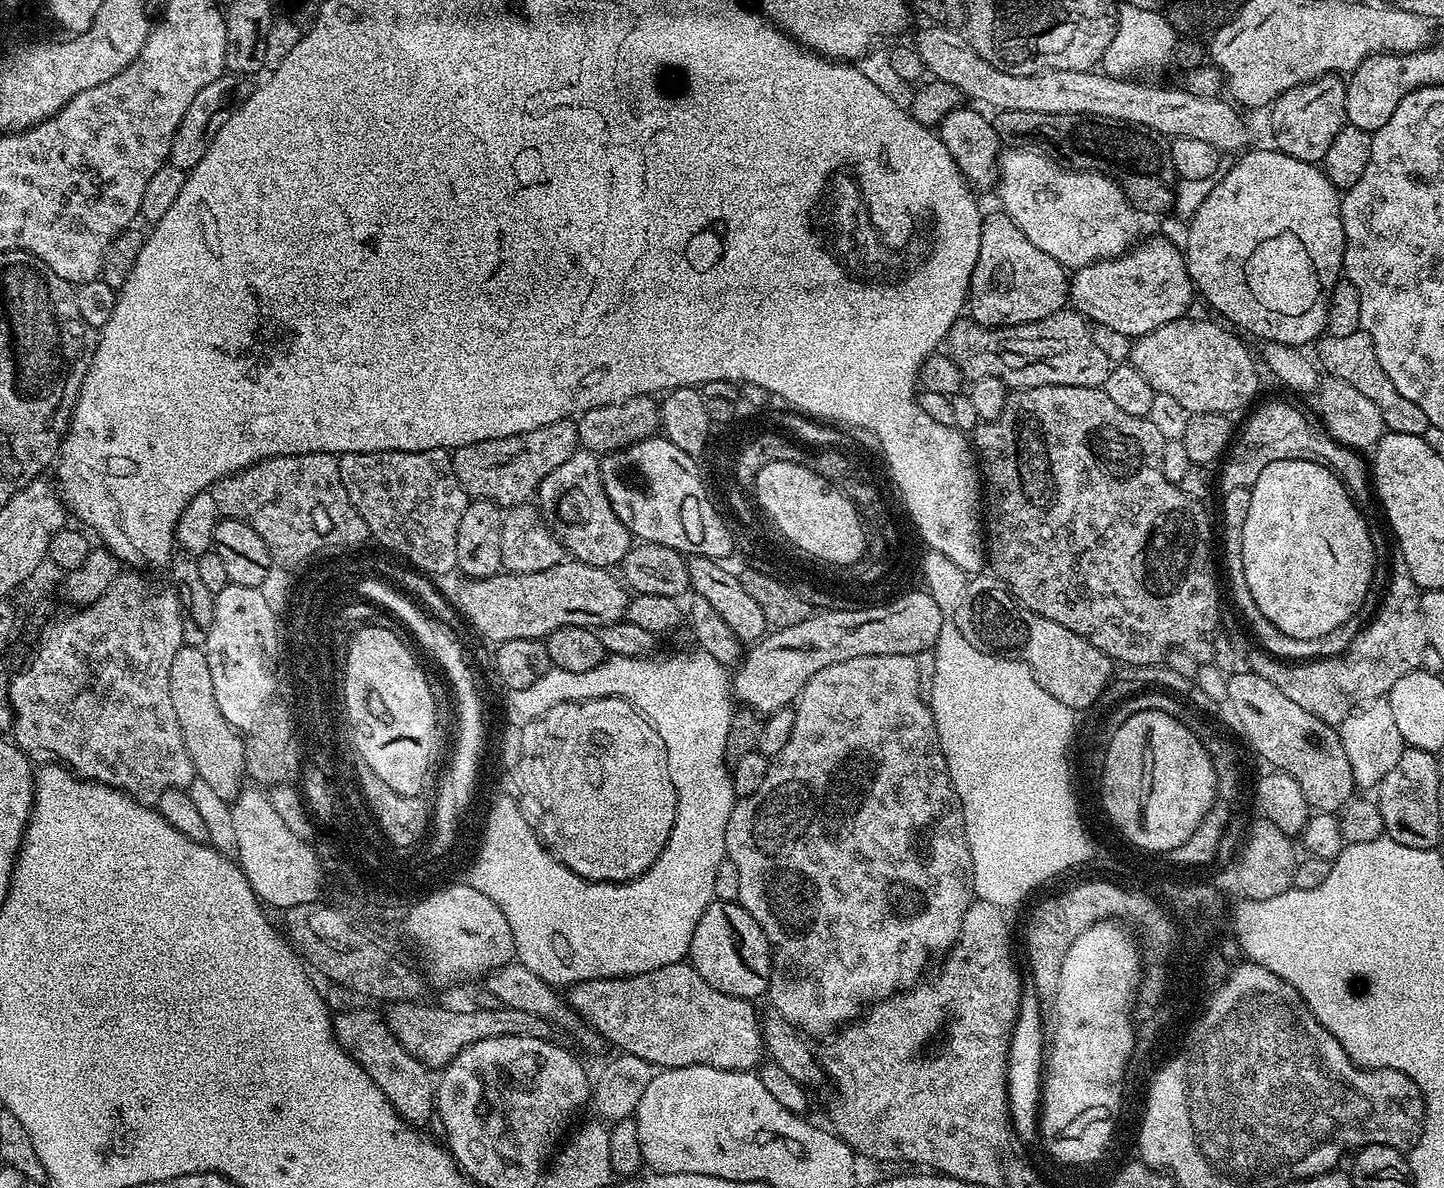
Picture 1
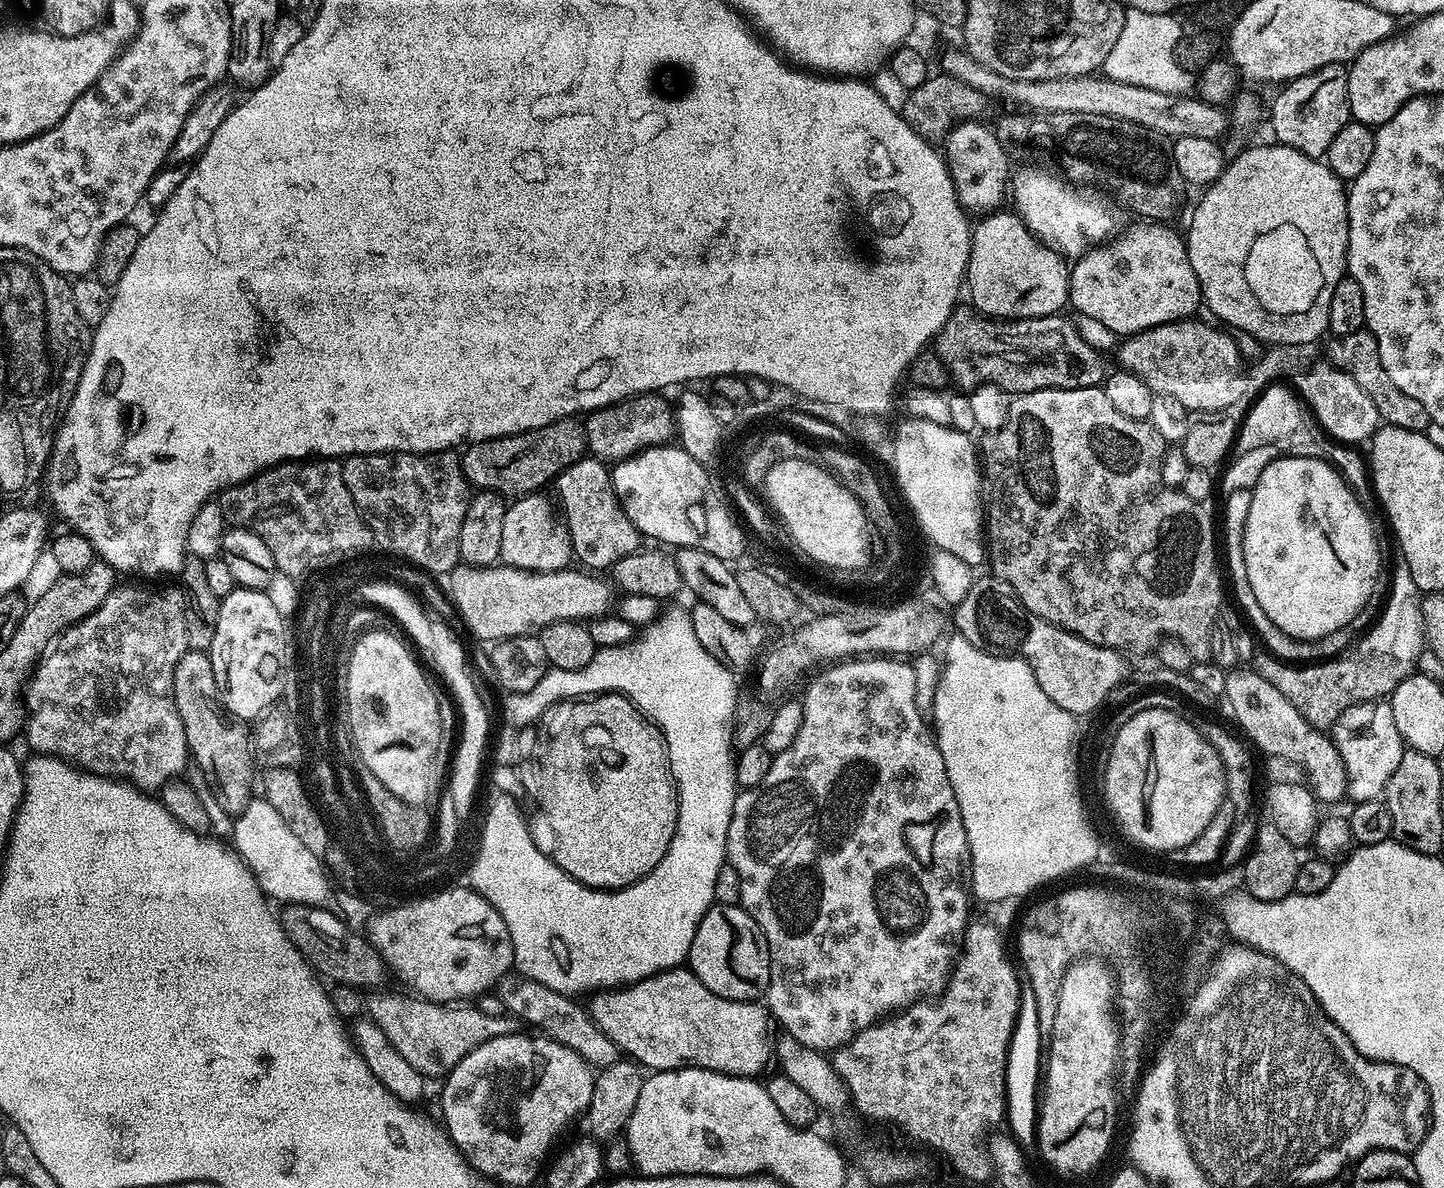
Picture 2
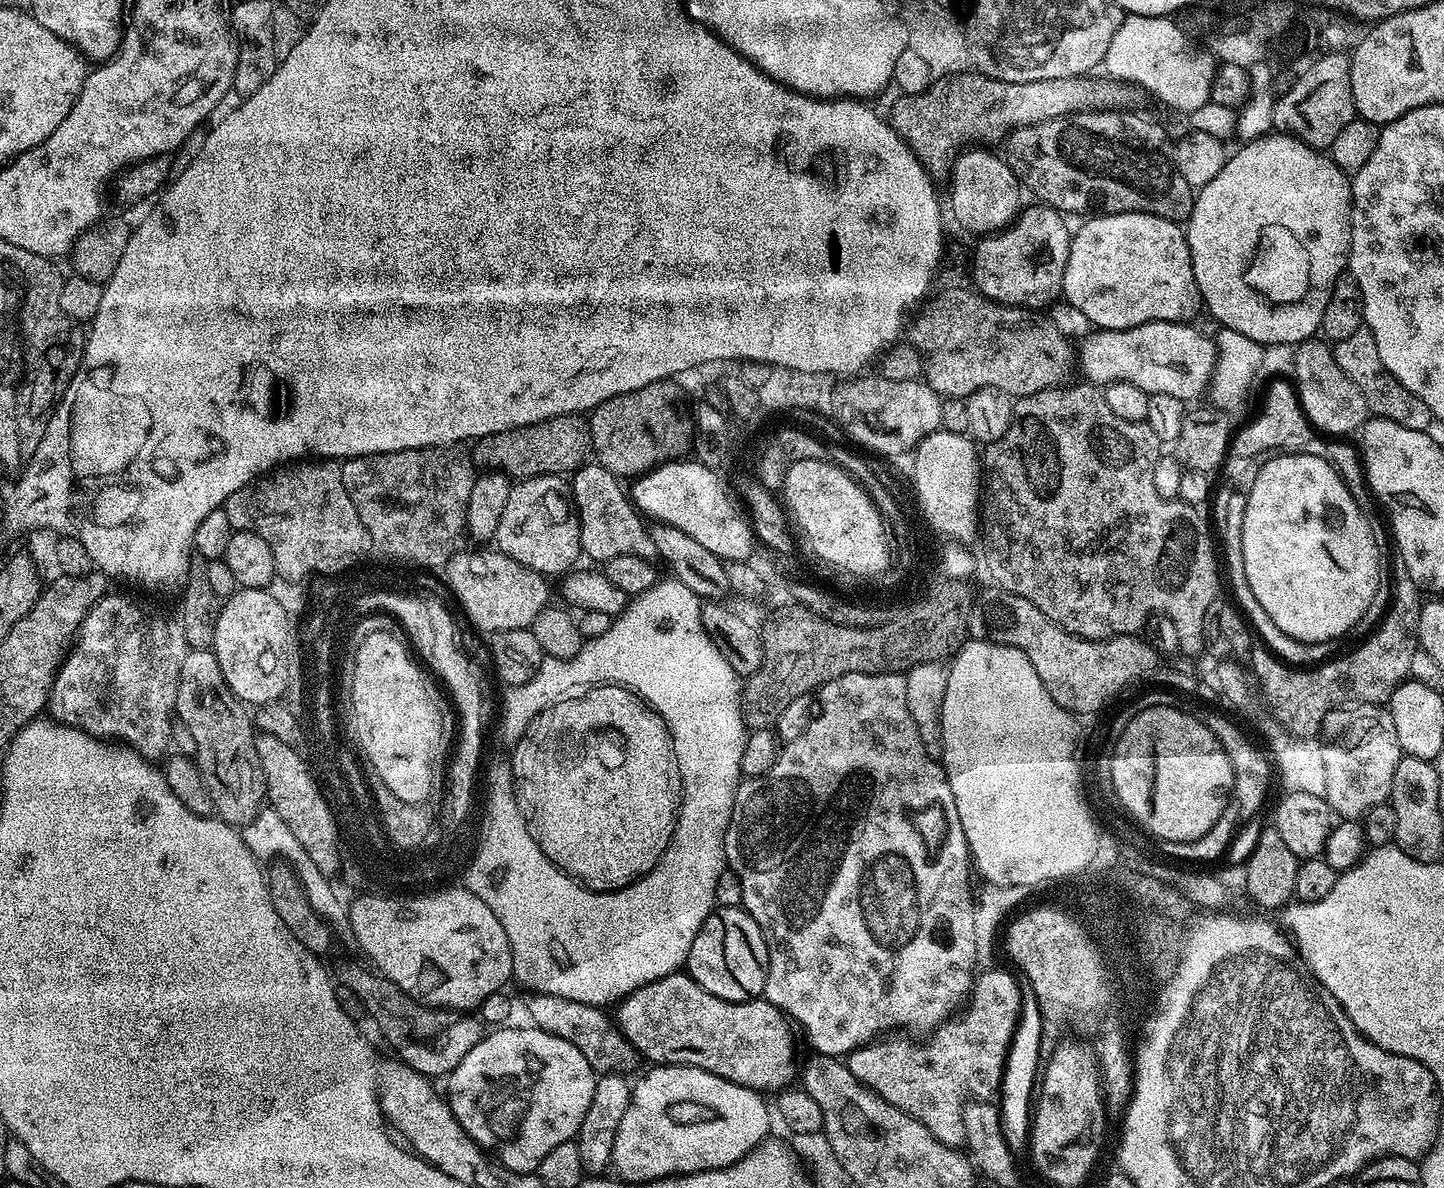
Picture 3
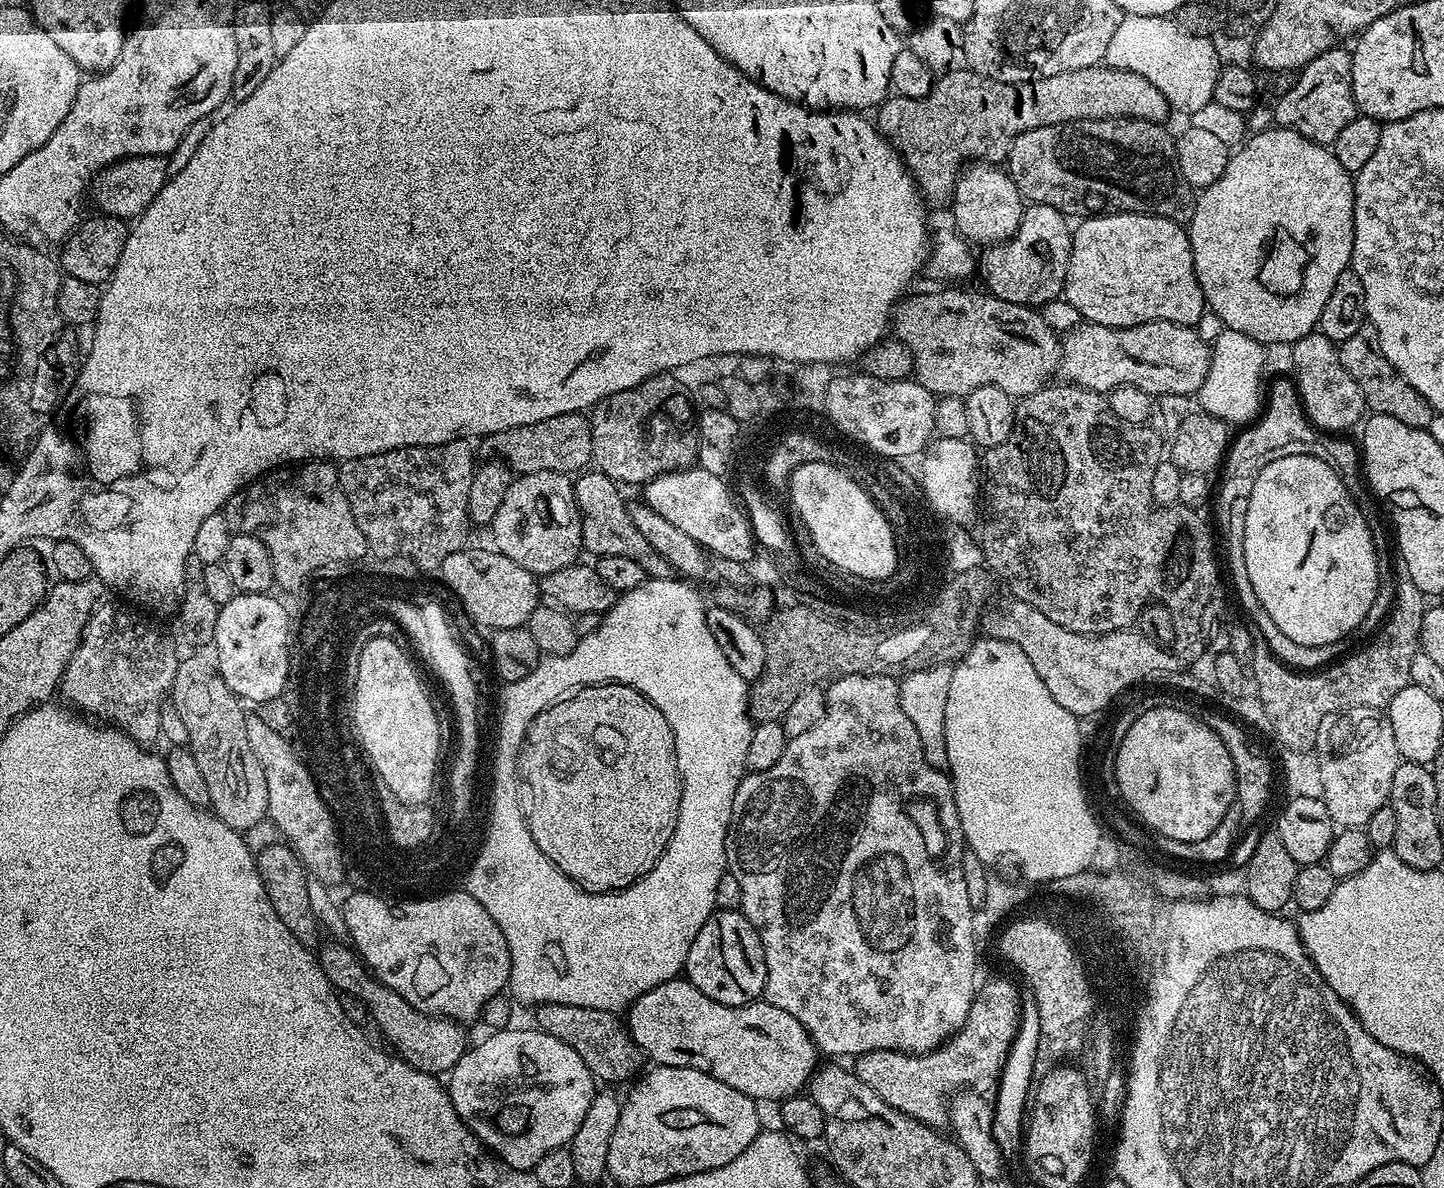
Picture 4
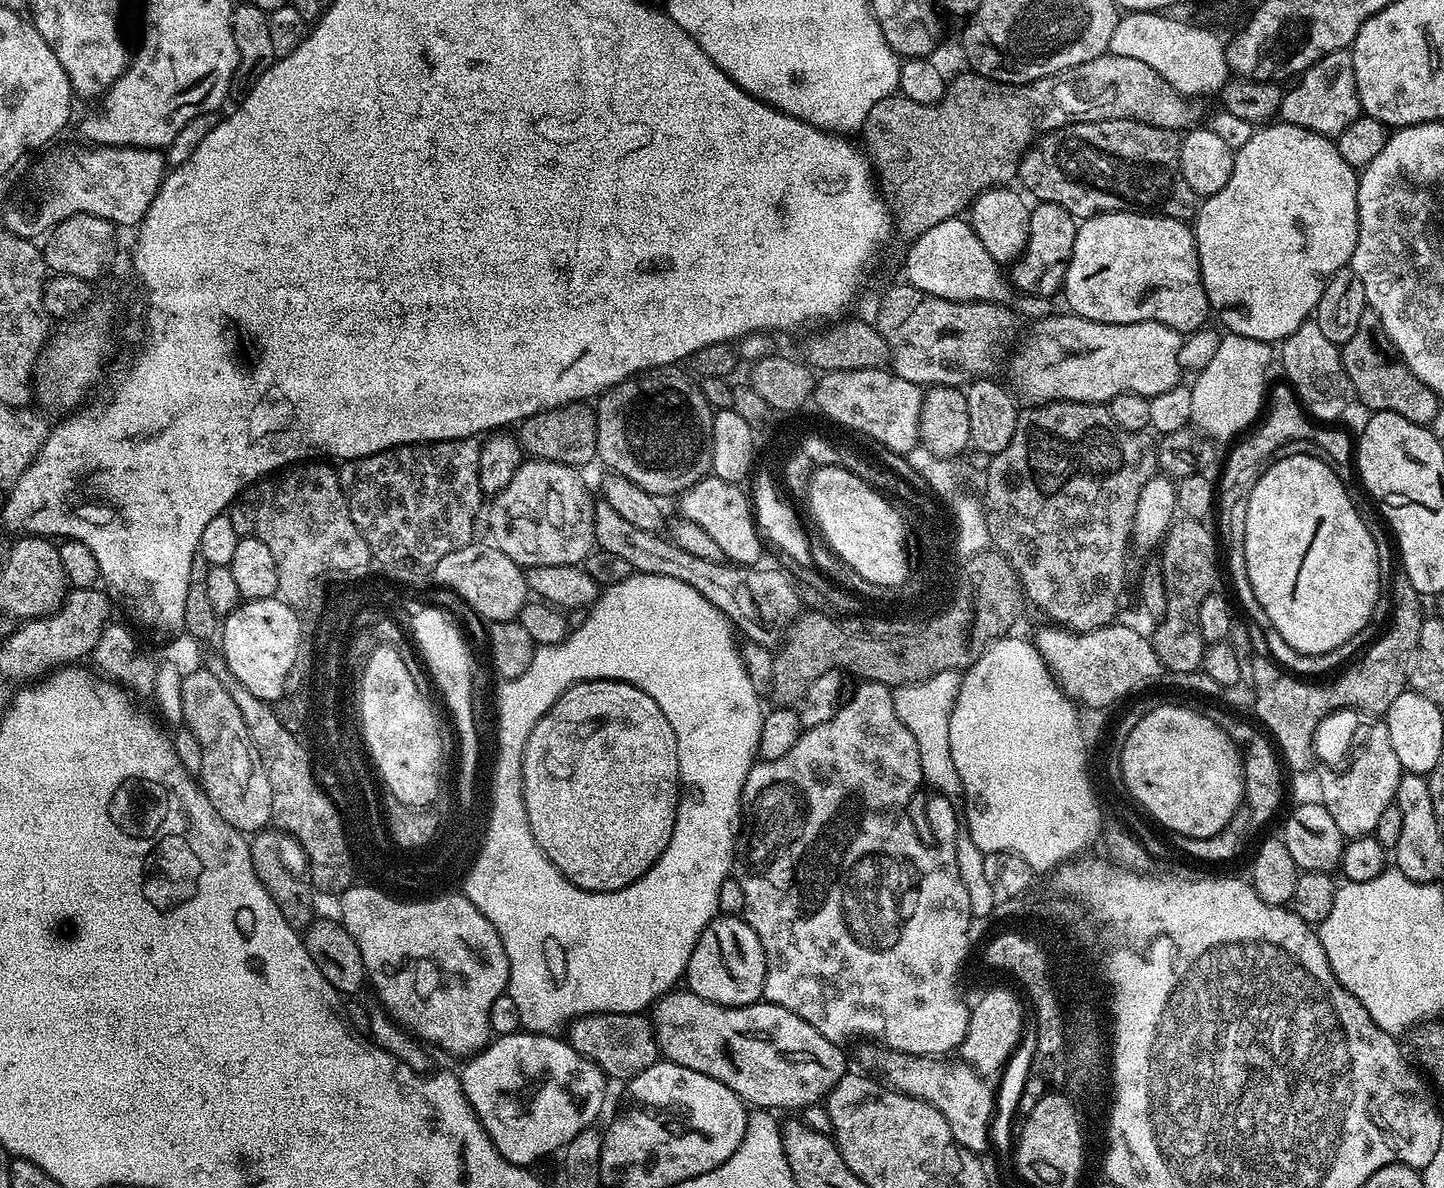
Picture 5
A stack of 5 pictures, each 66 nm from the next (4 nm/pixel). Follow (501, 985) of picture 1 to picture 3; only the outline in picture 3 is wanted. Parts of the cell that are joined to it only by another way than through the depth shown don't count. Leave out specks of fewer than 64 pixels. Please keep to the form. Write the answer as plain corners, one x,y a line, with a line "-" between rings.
541,992
529,995
528,1016
535,1027
546,1034
554,1034
558,1038
566,1038
570,1046
578,1046
578,1051
597,1074
621,1073
631,1074
636,1068
638,1053
629,1040
620,1033
611,1015
607,1016
604,1008
595,1008
582,1002
574,1002
570,998
558,998
554,994

